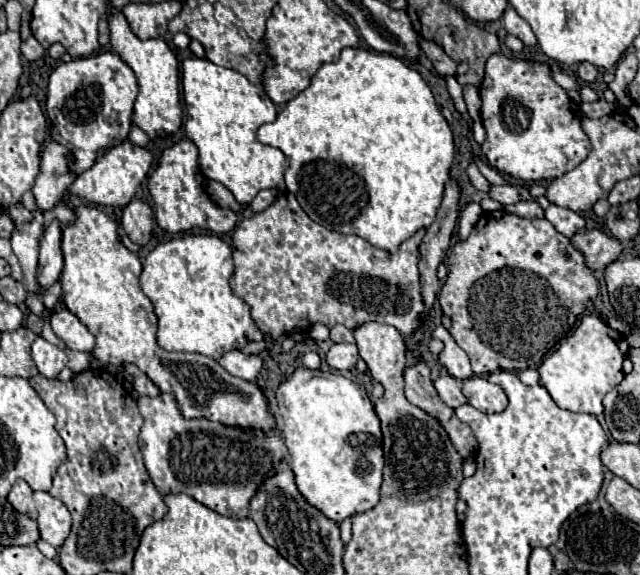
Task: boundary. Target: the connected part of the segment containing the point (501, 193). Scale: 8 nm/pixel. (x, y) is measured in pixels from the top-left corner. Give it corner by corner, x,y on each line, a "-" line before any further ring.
504,184
504,186
490,186
488,190
488,196
494,198
496,202
500,202
502,206
508,206
508,204
514,204
518,202
520,198
528,198
528,190
522,188
522,186
512,186
512,184

